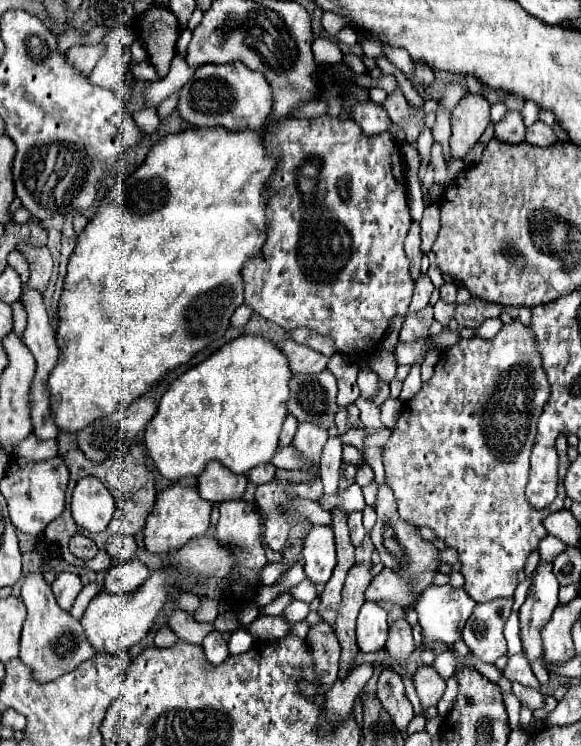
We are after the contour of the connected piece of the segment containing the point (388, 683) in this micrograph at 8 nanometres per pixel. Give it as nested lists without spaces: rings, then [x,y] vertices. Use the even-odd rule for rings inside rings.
[[[383,670],[377,682],[377,698],[381,700],[385,712],[391,716],[397,730],[405,730],[409,720],[413,718],[413,706],[407,700],[403,680],[393,670]]]

